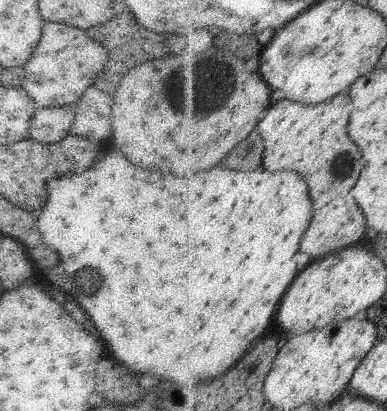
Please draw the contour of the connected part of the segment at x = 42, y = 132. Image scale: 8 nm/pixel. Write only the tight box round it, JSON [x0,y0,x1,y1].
[29,105,75,145]

